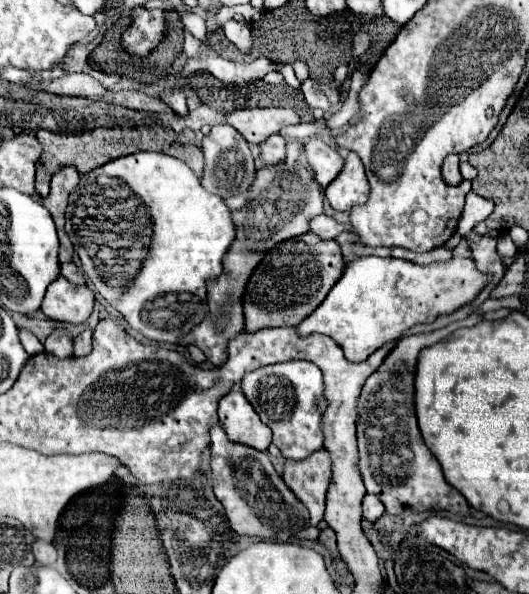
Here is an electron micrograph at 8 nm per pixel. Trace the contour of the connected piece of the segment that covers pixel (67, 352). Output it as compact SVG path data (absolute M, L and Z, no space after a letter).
M53 332L44 343L44 350L61 359L73 355L73 337L65 332Z

